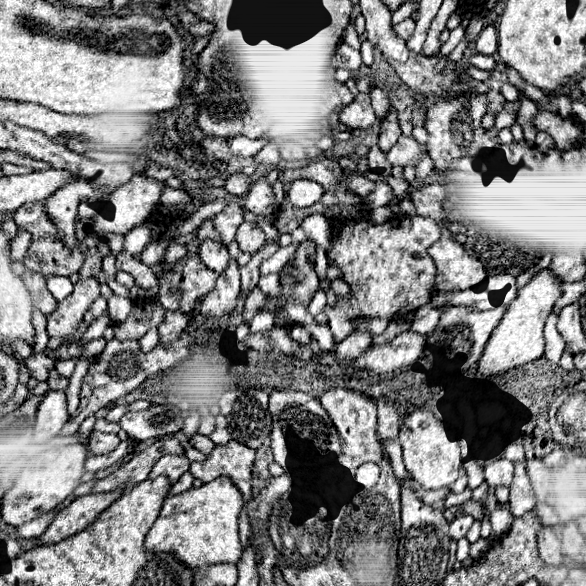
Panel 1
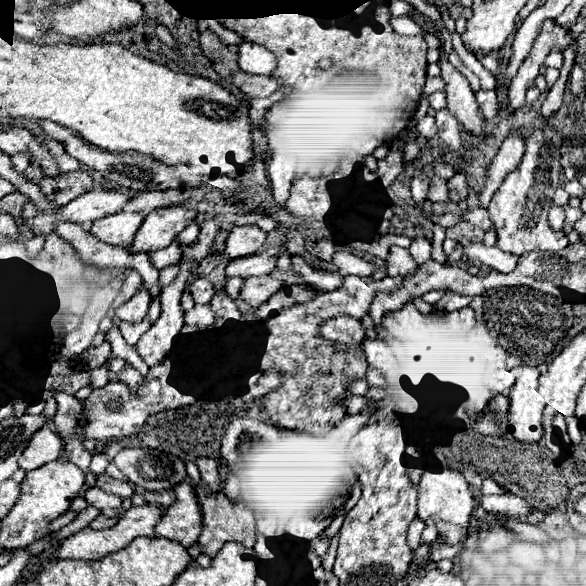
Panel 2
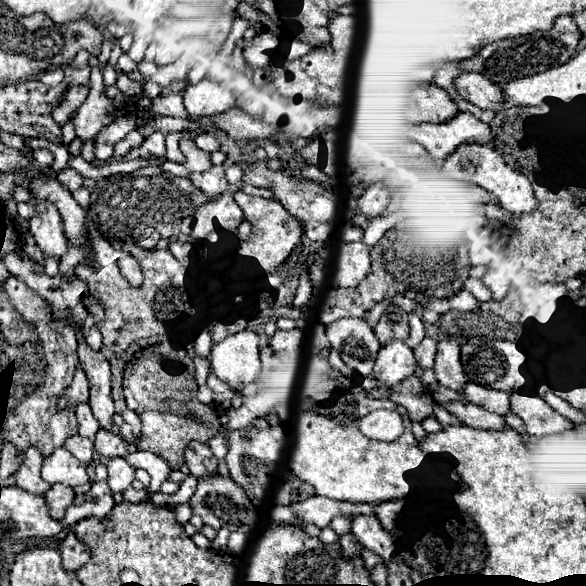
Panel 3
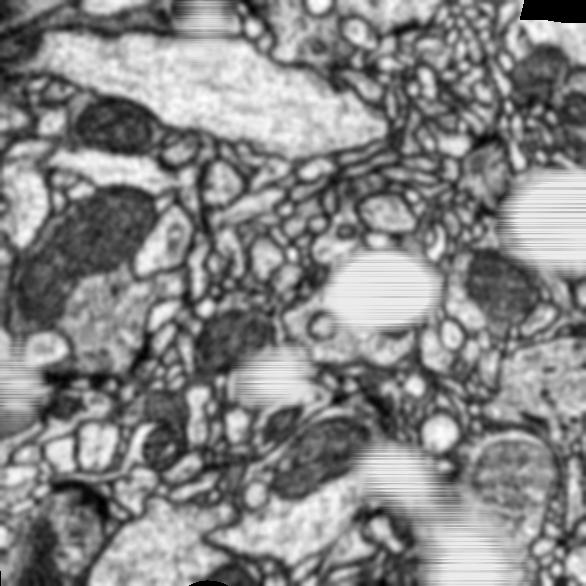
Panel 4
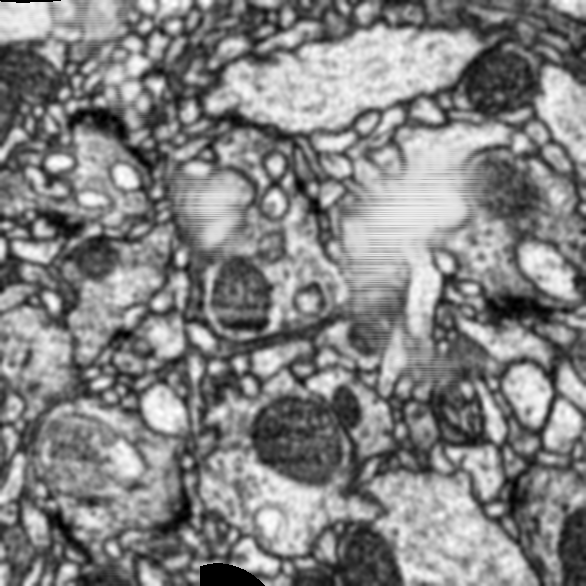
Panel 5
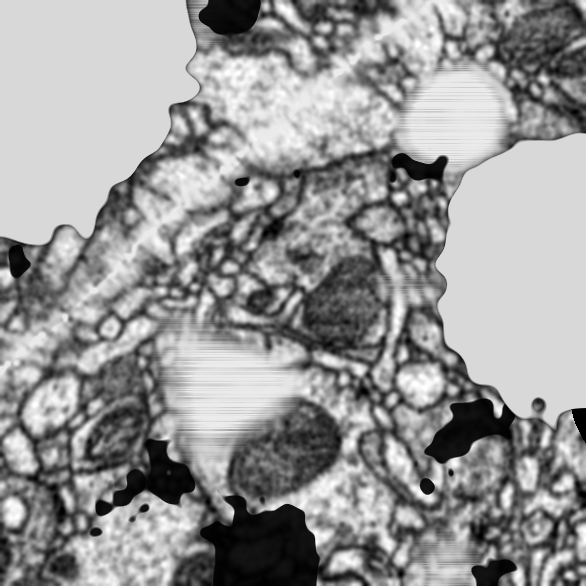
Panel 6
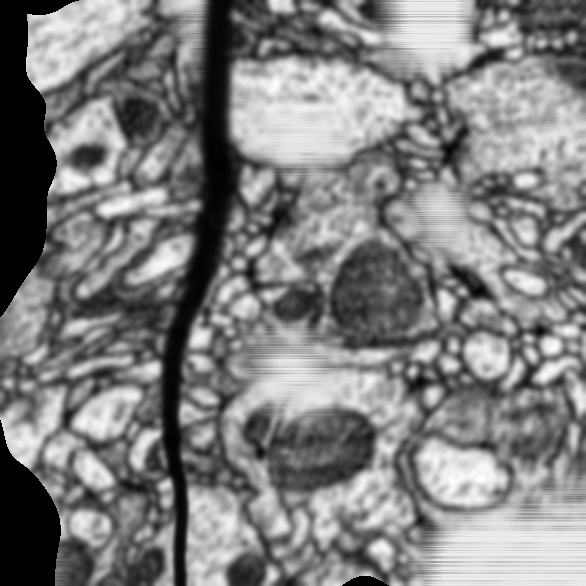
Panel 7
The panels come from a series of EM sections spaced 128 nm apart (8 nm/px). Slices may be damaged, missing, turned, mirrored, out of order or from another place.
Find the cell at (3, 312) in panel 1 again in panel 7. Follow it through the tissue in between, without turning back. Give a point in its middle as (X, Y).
(80, 152)

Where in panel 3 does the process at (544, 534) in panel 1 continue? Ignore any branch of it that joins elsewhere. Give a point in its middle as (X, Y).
(76, 555)

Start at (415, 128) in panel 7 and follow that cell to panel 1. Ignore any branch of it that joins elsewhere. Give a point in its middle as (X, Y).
(358, 116)

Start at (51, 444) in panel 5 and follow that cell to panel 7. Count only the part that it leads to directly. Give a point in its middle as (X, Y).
(533, 429)

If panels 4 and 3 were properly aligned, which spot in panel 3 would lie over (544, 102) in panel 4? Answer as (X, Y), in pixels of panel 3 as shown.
(88, 27)

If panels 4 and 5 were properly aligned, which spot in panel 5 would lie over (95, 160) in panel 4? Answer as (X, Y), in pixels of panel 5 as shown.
(515, 125)

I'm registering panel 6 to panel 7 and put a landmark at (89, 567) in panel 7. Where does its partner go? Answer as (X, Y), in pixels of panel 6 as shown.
(1, 553)

